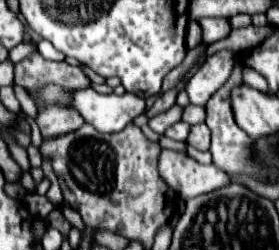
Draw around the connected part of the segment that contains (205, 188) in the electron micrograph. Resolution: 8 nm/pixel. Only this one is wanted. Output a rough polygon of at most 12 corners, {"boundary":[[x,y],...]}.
{"boundary":[[170,149],[160,175],[182,199],[230,185],[218,167]]}

